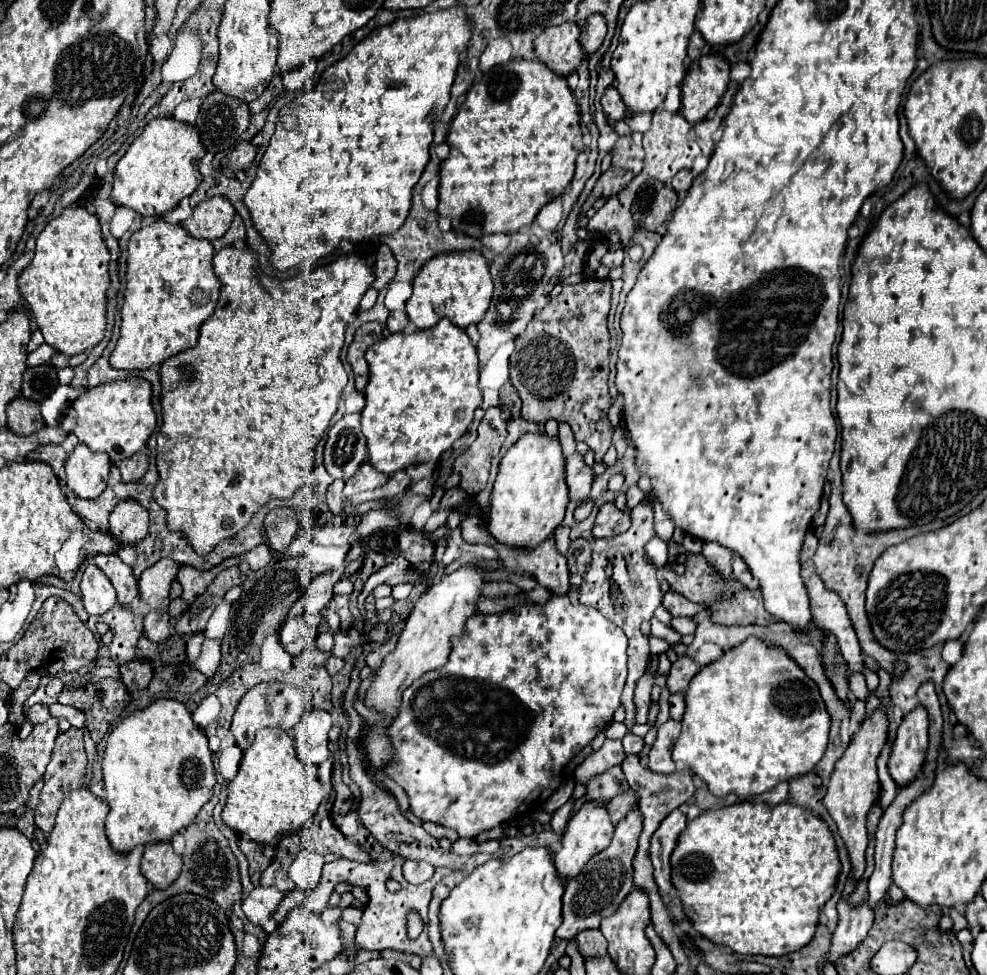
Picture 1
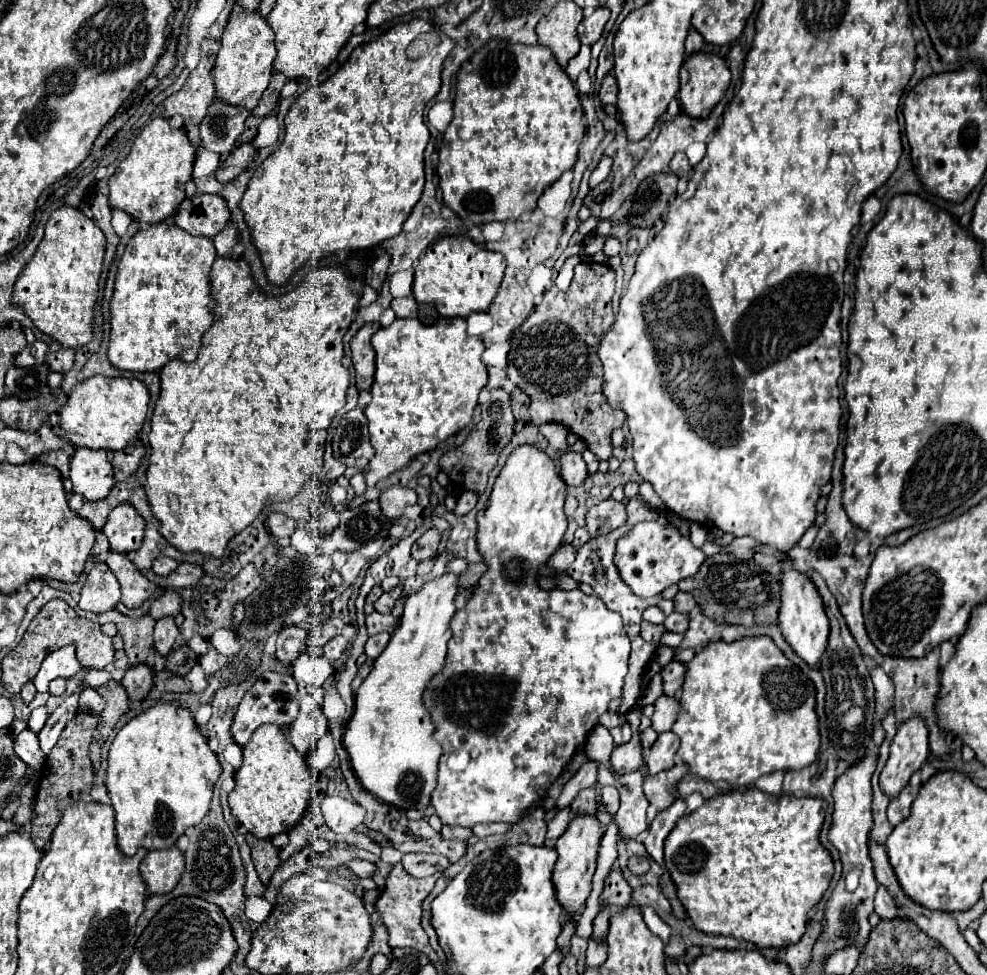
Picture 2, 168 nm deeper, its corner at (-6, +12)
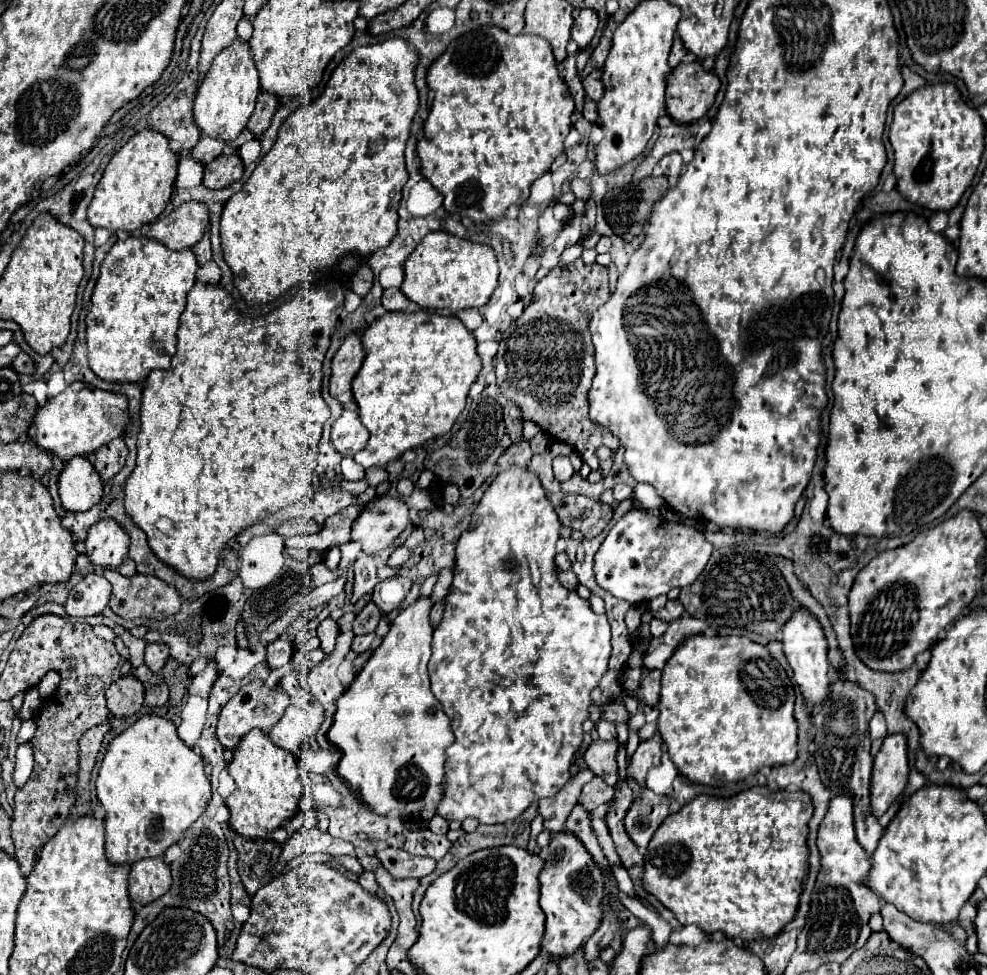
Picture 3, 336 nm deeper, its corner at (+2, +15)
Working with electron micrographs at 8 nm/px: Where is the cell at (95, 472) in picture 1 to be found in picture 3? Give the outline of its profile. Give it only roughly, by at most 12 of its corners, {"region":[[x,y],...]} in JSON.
{"region":[[73,457],[59,475],[67,511],[99,503],[103,483],[87,457]]}

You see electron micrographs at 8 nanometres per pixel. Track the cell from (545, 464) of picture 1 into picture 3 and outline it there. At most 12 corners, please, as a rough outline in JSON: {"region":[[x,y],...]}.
{"region":[[511,465],[433,633],[447,821],[569,779],[611,629]]}

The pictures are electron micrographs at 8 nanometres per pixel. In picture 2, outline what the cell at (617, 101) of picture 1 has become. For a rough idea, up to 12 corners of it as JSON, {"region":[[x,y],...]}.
{"region":[[607,74],[599,88],[601,104],[615,104],[615,78]]}

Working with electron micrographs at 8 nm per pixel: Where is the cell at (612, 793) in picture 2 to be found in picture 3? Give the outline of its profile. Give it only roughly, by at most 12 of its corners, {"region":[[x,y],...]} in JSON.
{"region":[[593,779],[583,787],[579,803],[587,811],[611,801],[613,787],[603,779]]}

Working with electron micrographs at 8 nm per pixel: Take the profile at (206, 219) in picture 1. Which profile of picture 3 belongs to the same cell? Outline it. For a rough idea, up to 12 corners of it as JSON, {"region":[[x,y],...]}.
{"region":[[185,201],[151,225],[169,249],[193,247],[209,227],[209,209]]}

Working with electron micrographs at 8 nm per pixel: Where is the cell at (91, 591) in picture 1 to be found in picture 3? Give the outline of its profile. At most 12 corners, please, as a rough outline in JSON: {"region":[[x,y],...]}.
{"region":[[97,571],[69,593],[71,617],[99,615],[111,597],[111,583]]}

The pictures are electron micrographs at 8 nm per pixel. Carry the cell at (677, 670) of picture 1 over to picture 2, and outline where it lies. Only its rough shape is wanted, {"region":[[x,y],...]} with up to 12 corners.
{"region":[[673,660],[663,668],[663,694],[677,696],[685,664]]}

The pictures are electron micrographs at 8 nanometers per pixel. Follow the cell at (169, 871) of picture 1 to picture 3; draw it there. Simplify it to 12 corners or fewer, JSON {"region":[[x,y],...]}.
{"region":[[163,857],[131,865],[129,897],[147,905],[171,887]]}

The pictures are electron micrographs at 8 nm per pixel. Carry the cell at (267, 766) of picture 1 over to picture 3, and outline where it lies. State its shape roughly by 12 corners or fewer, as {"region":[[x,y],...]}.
{"region":[[261,729],[227,771],[229,823],[267,839],[297,813],[297,759]]}

